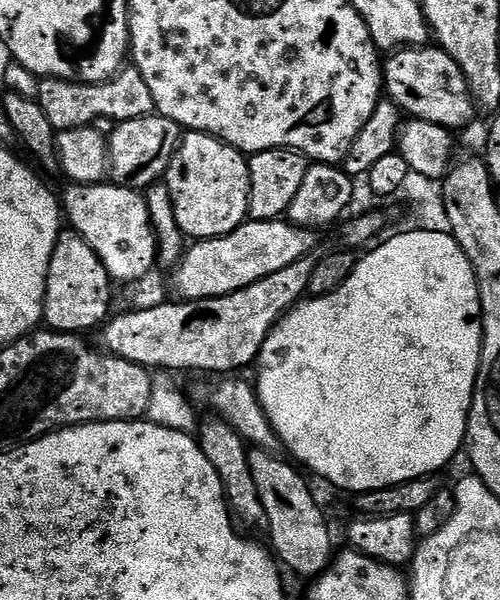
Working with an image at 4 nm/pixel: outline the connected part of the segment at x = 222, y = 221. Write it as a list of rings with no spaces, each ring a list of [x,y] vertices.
[[[188,132],[168,167],[166,183],[174,202],[174,218],[185,237],[212,240],[234,231],[249,219],[250,170],[245,153],[205,132]]]

